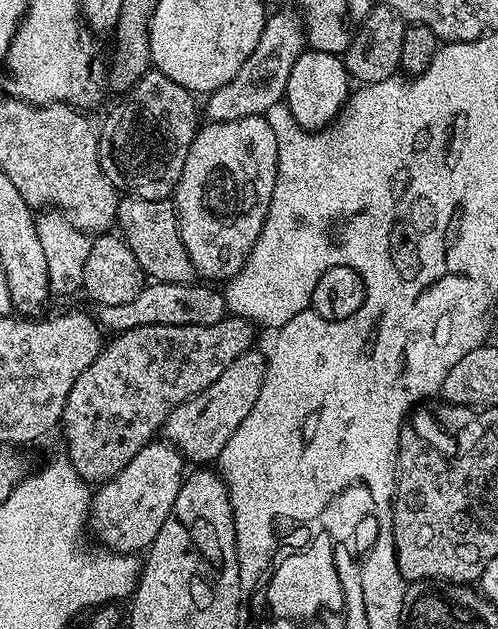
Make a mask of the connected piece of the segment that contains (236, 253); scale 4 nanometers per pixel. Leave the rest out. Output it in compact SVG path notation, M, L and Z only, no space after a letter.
M264 115L214 121L205 126L205 129L204 126L197 128L180 181L176 184L176 222L180 225L180 238L186 247L186 255L190 255L193 270L199 276L201 273L205 282L224 283L242 268L264 226L270 199L274 195L278 143Z

